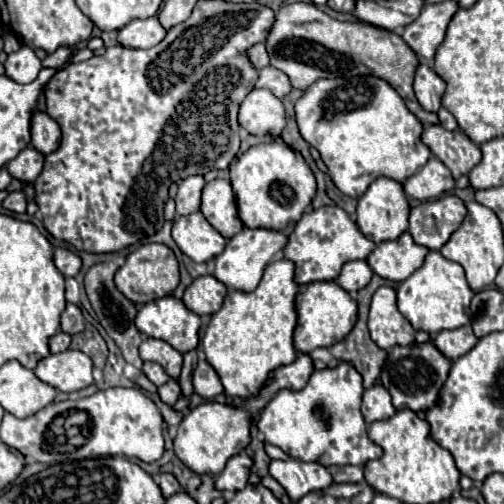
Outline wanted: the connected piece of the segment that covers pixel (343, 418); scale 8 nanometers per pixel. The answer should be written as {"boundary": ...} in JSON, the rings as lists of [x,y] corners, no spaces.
{"boundary":[[[341,362],[337,368],[325,368],[325,370],[315,370],[303,390],[281,390],[271,396],[271,400],[265,404],[261,410],[261,416],[257,420],[257,428],[263,434],[267,444],[279,446],[285,454],[289,454],[295,460],[303,462],[317,462],[321,466],[345,466],[345,464],[355,464],[363,466],[369,460],[381,458],[383,450],[369,440],[367,436],[367,424],[361,416],[359,404],[361,404],[361,394],[363,394],[363,380],[361,374],[351,366]]]}

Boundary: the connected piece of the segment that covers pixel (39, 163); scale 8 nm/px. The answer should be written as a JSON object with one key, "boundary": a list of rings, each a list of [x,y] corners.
{"boundary":[[[27,146],[7,164],[7,170],[13,178],[17,178],[25,184],[25,190],[31,190],[35,178],[43,170],[43,160],[45,160],[45,156],[41,152],[37,152],[33,146]]]}

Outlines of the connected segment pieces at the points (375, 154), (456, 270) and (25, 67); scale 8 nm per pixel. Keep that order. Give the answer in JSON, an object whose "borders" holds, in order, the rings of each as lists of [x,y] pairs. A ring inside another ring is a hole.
{"borders":[[[[375,76],[317,80],[295,102],[295,112],[301,136],[319,150],[333,184],[351,198],[363,196],[379,176],[405,182],[431,156],[421,142],[423,124],[407,110],[401,96]]],[[[431,250],[423,266],[413,272],[397,288],[397,308],[409,320],[415,330],[425,330],[429,334],[441,330],[455,330],[469,322],[467,310],[473,298],[473,290],[465,280],[465,272],[457,262],[443,258],[437,250]]],[[[21,46],[17,52],[11,52],[5,62],[5,74],[19,84],[33,82],[41,68],[41,60],[29,46]]]]}

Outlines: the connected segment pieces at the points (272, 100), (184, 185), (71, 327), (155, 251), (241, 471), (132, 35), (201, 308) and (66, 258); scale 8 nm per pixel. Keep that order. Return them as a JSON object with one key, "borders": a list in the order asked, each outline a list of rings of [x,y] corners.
{"borders":[[[[253,88],[239,106],[239,126],[253,136],[279,136],[285,128],[283,102],[269,90]]],[[[187,176],[181,184],[179,184],[179,192],[175,196],[177,202],[177,214],[179,216],[187,216],[199,210],[201,204],[201,190],[205,186],[203,176]]],[[[67,304],[63,316],[61,316],[61,330],[67,334],[79,334],[85,330],[85,320],[83,320],[83,312],[79,306],[75,304]]],[[[145,244],[127,256],[125,264],[115,274],[115,284],[121,290],[121,294],[135,304],[145,304],[169,296],[179,284],[177,258],[173,250],[167,248],[165,244]]],[[[245,452],[233,456],[233,458],[227,462],[225,470],[215,476],[215,488],[217,488],[217,490],[233,490],[233,492],[245,488],[247,478],[249,478],[251,464],[253,464],[253,462],[251,462],[251,458],[249,458]]],[[[155,16],[145,20],[133,20],[119,30],[119,44],[127,48],[153,48],[165,38],[165,34],[165,28]]],[[[199,276],[183,294],[183,304],[199,316],[211,316],[223,304],[227,288],[213,276]]],[[[55,248],[53,252],[53,262],[57,266],[57,270],[69,278],[69,276],[77,276],[77,272],[81,270],[81,260],[77,254],[65,250],[65,248]]]]}

